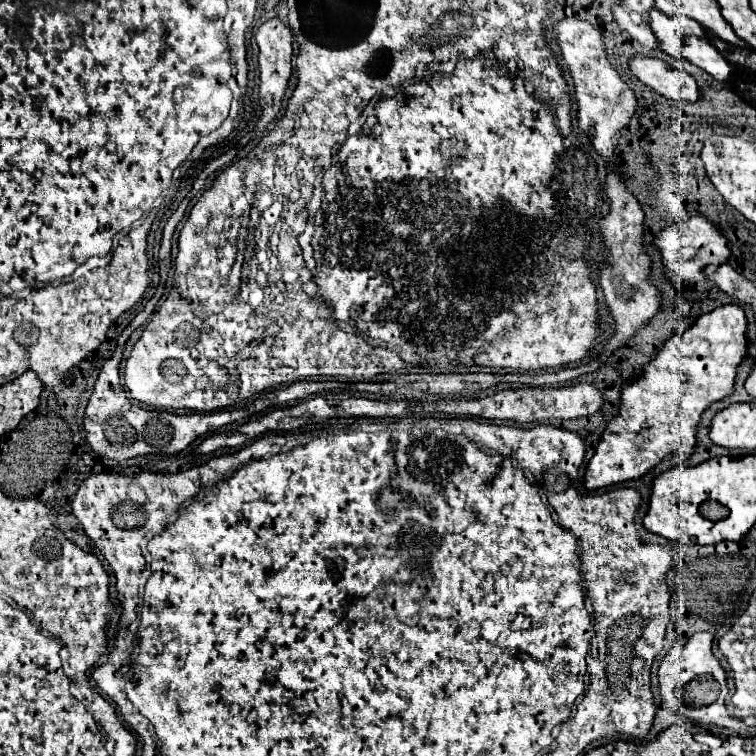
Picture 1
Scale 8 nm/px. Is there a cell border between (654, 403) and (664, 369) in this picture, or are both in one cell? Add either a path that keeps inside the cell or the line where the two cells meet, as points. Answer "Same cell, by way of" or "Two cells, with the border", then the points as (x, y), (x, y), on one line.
Same cell, by way of (675, 391)

